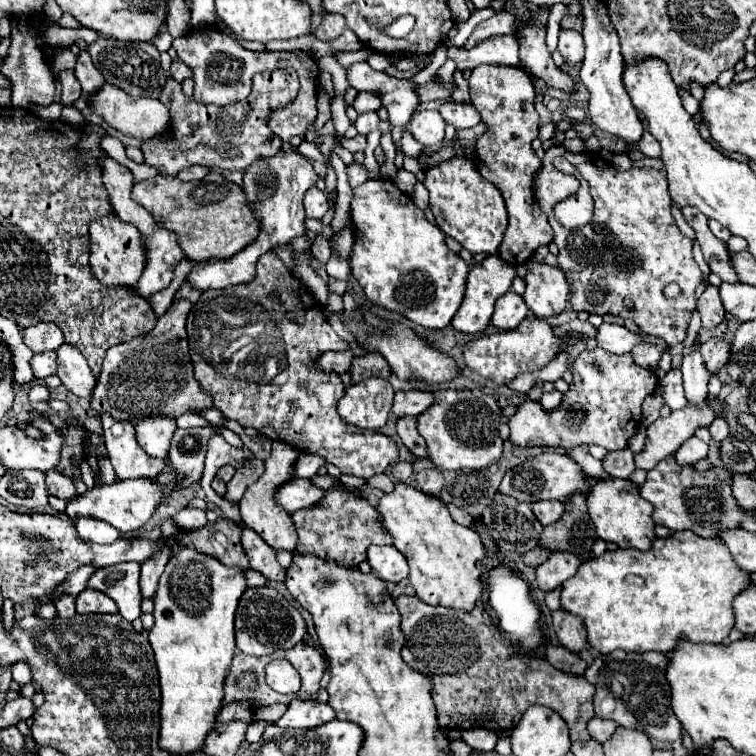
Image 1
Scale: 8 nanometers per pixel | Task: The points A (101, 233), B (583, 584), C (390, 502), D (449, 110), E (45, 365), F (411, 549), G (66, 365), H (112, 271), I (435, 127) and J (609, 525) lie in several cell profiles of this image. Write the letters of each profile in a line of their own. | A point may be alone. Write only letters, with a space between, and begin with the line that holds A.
A H
B
C F
D
E
G
I
J

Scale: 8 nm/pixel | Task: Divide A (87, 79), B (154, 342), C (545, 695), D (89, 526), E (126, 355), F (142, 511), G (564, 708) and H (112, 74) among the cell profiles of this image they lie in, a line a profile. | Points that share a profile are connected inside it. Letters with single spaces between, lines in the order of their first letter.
A
B E
C G
D
F
H

